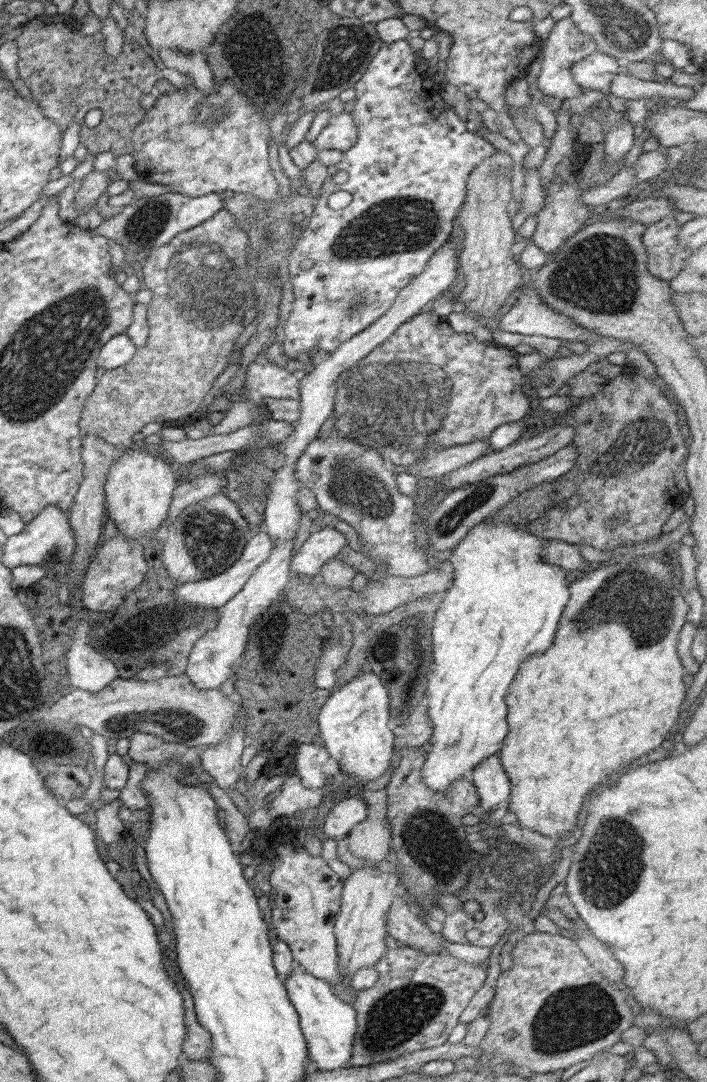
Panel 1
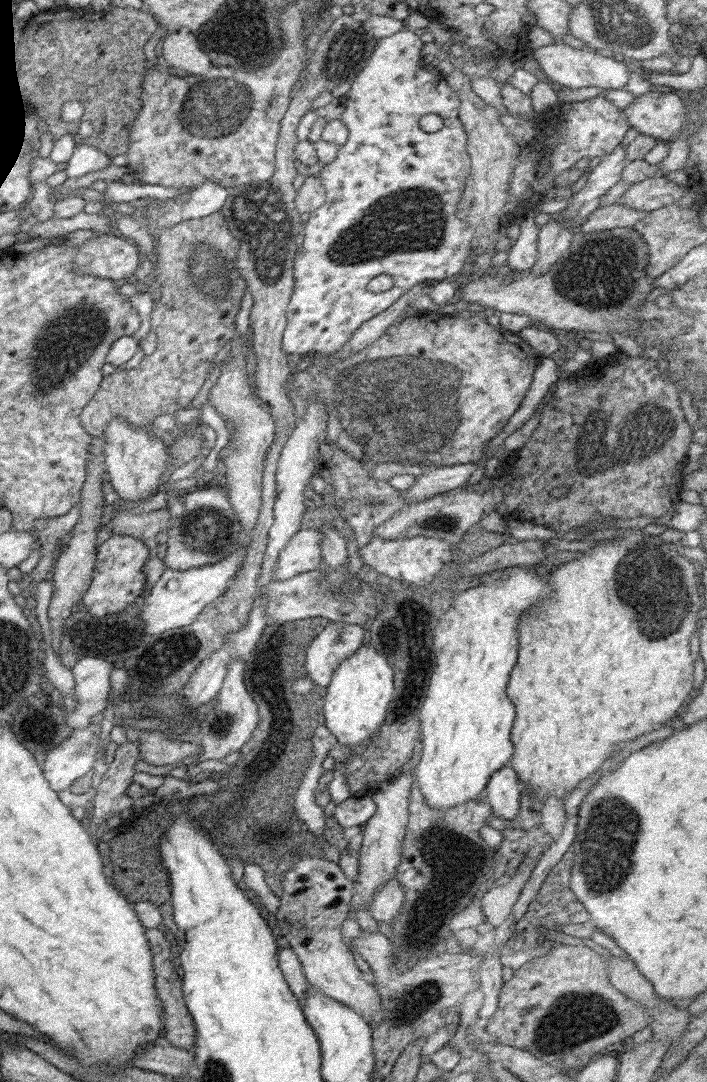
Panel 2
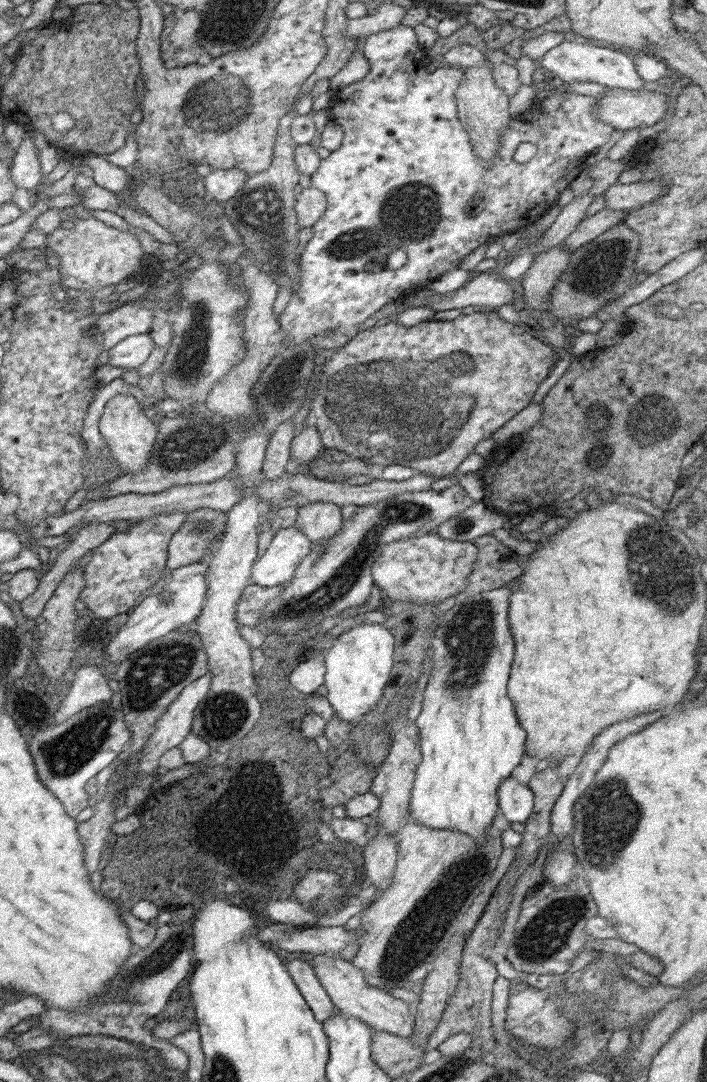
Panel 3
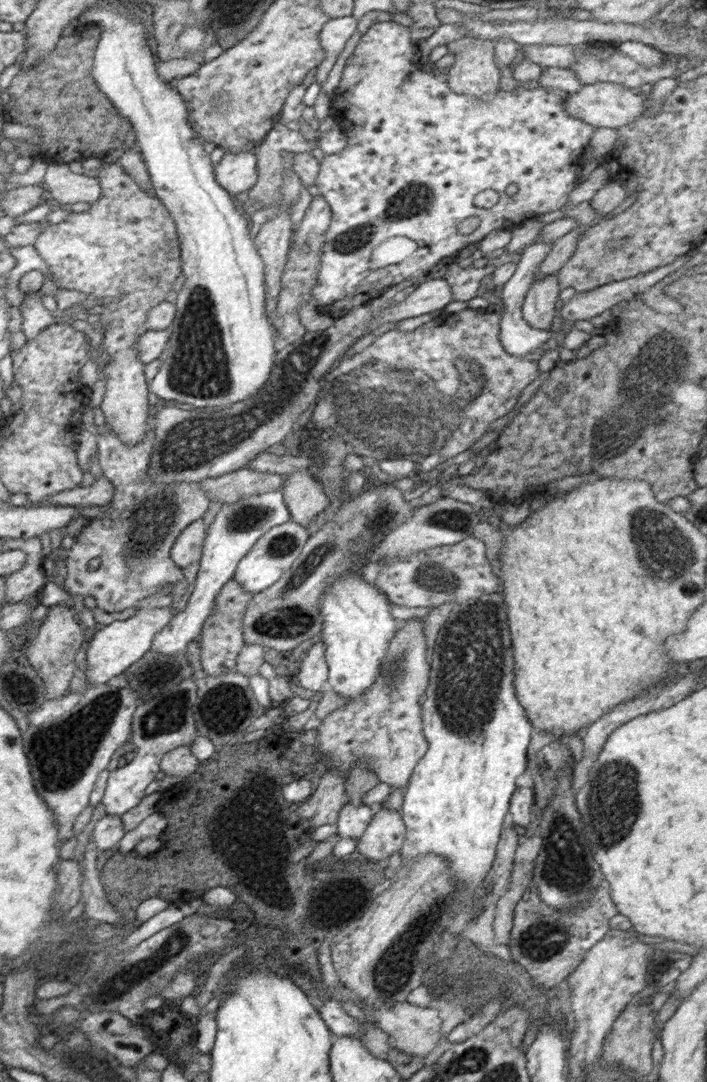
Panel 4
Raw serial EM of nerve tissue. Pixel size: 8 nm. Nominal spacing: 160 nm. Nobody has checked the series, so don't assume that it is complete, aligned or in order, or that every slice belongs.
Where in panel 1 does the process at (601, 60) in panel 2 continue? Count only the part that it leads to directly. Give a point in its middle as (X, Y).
(595, 73)

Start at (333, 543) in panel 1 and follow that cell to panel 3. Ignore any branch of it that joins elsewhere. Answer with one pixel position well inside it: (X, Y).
(276, 568)

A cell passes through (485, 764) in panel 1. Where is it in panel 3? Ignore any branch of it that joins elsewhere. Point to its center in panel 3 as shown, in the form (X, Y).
(516, 801)

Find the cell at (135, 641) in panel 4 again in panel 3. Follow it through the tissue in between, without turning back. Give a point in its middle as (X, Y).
(182, 600)

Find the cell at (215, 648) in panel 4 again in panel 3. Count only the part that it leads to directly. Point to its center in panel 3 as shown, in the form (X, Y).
(249, 611)

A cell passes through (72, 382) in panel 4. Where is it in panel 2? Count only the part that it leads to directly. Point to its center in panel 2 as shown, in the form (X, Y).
(43, 332)

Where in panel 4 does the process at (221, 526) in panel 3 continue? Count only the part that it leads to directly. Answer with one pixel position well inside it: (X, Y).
(188, 549)

